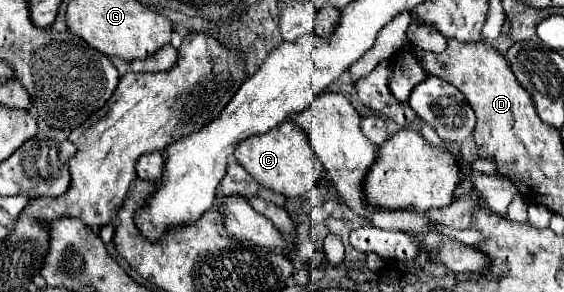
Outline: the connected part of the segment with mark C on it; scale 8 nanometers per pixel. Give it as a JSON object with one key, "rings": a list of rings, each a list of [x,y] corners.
{"rings":[[[285,120],[261,136],[243,140],[235,148],[235,158],[261,186],[287,198],[307,194],[323,174],[323,164],[319,162],[315,150],[311,150],[311,138],[307,138],[307,132],[293,120]]]}

